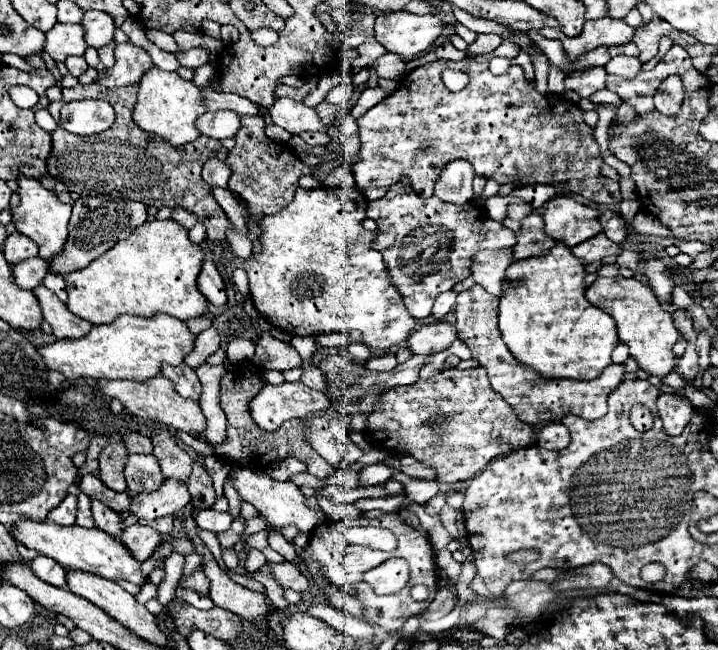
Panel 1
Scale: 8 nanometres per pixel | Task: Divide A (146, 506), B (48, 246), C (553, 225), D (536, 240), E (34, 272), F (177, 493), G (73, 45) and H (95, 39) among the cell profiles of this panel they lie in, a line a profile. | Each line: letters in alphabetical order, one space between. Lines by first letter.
A F
B
C
D
E
G
H

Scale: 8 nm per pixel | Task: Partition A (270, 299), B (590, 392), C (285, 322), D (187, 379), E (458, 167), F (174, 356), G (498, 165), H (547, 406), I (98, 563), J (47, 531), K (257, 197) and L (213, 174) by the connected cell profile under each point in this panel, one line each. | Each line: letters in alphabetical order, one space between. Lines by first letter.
A C
B H
D
E
F
G
I J
K
L

